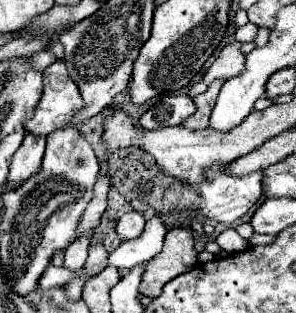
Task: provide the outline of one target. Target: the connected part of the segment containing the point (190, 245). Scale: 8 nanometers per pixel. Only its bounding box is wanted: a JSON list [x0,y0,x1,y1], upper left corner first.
[140,227,198,297]

